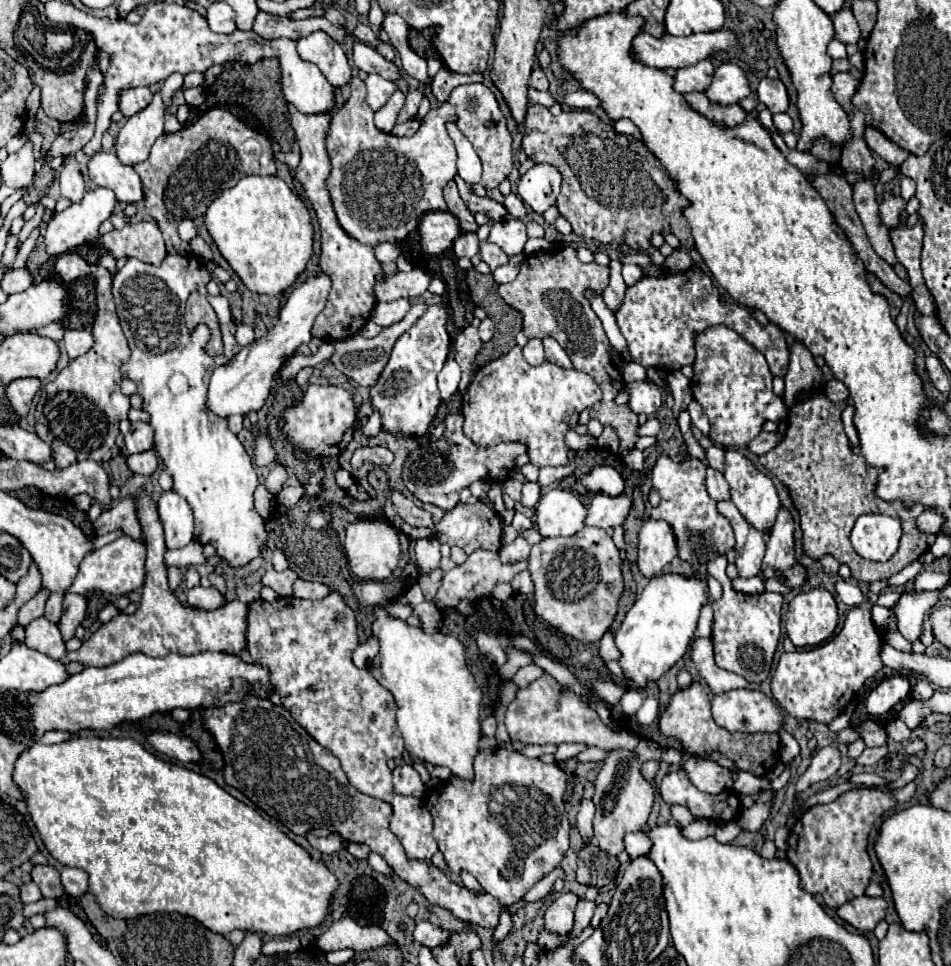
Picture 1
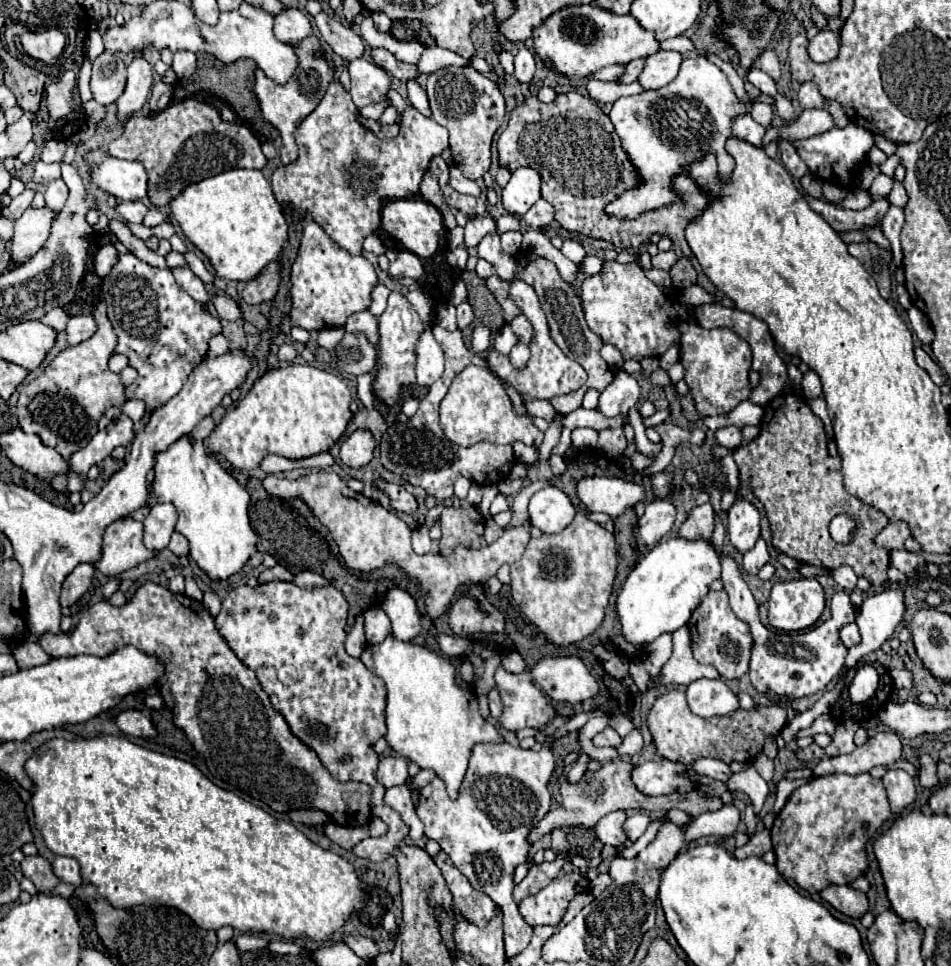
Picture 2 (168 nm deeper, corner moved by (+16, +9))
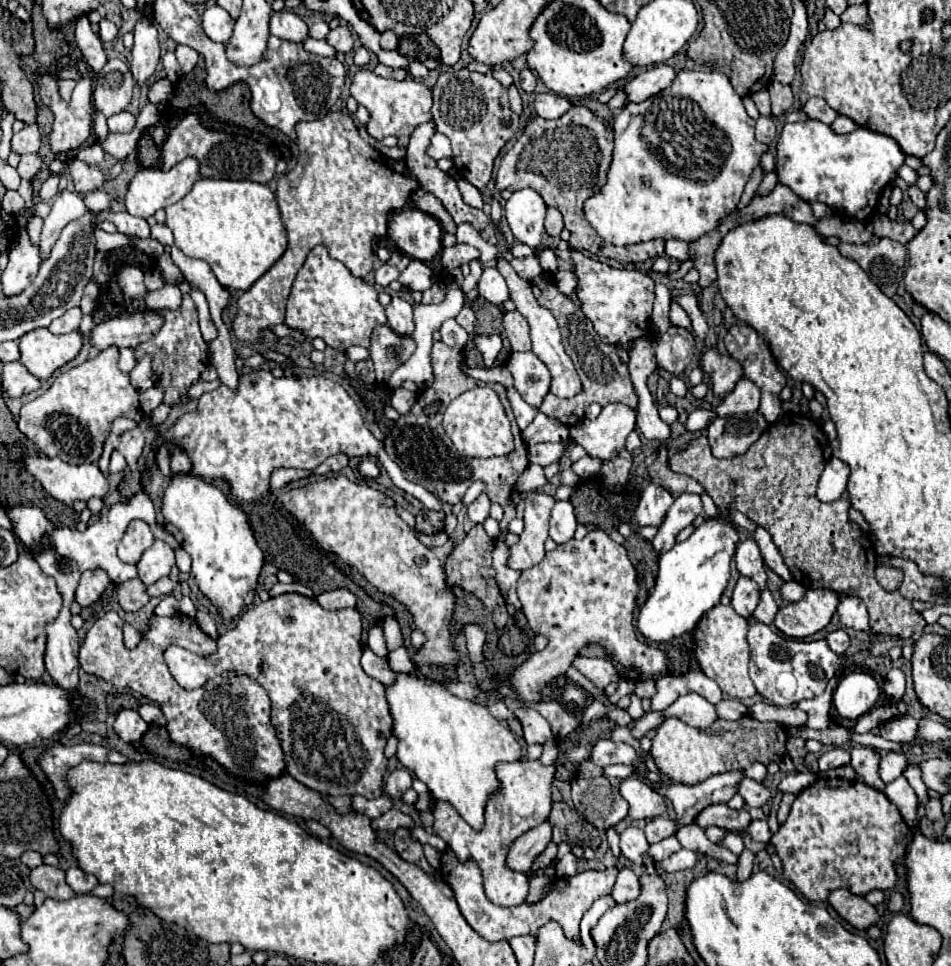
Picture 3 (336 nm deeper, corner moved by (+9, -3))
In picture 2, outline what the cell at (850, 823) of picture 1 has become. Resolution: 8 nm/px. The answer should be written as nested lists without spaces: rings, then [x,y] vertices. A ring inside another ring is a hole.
[[[832,773],[824,777],[814,777],[806,785],[792,791],[784,809],[778,813],[772,825],[772,843],[776,853],[776,867],[784,879],[794,881],[800,889],[808,893],[820,893],[828,885],[850,885],[856,877],[868,871],[866,843],[882,827],[884,821],[892,817],[888,797],[882,779],[874,779],[870,773],[844,775]]]

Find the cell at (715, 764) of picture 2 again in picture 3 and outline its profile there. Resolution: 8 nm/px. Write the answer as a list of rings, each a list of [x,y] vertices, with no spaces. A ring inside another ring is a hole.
[[[743,777],[737,785],[737,793],[745,799],[745,803],[749,807],[763,807],[769,799],[771,799],[771,793],[757,781],[749,779],[749,777]]]

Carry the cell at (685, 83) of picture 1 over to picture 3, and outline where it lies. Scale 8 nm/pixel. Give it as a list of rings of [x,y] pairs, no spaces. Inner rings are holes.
[[[661,63],[661,65],[649,67],[649,69],[641,71],[639,75],[635,75],[633,81],[629,81],[623,89],[627,91],[629,101],[639,103],[639,101],[645,101],[645,99],[661,93],[663,89],[671,87],[675,81],[675,75],[677,75],[677,71],[671,65]]]

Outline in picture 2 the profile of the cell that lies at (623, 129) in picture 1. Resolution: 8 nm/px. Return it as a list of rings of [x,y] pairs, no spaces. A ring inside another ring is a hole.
[[[702,55],[684,59],[678,77],[666,87],[656,91],[642,91],[640,95],[620,97],[612,105],[608,117],[624,145],[624,151],[628,153],[628,159],[636,169],[638,183],[634,189],[628,189],[620,197],[612,199],[604,211],[610,217],[636,219],[646,211],[680,201],[680,195],[672,187],[672,179],[686,173],[688,165],[702,161],[710,153],[716,155],[720,181],[730,181],[734,157],[726,153],[724,143],[728,137],[732,137],[734,119],[750,113],[750,109],[750,105],[742,103],[734,95],[726,75]],[[690,101],[698,105],[690,105]],[[686,103],[688,107],[696,109],[692,119],[686,113]]]

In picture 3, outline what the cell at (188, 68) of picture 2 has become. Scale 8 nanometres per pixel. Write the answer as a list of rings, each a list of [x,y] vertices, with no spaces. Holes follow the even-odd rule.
[[[177,45],[175,55],[177,55],[177,59],[179,59],[179,65],[181,65],[183,73],[193,71],[193,67],[197,65],[197,59],[199,59],[197,51],[191,49],[191,47],[185,47],[185,45]]]

